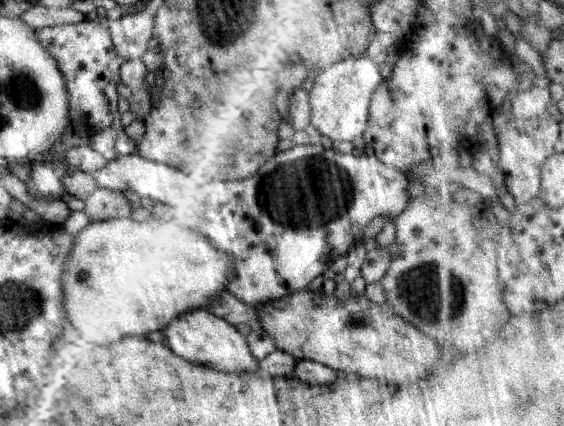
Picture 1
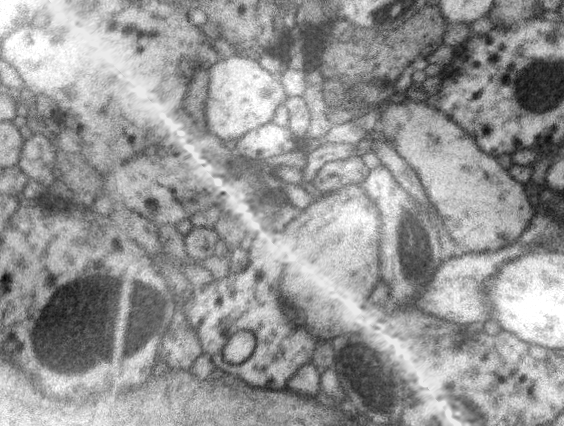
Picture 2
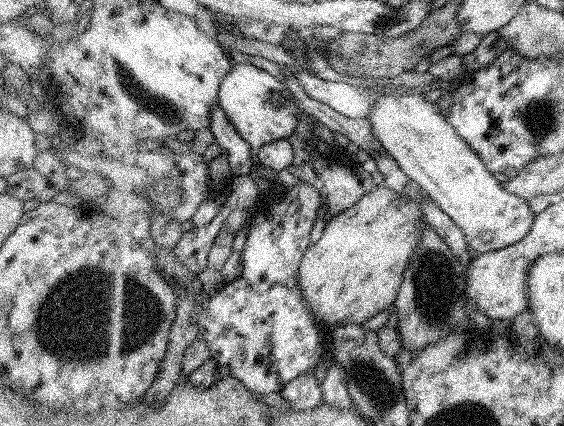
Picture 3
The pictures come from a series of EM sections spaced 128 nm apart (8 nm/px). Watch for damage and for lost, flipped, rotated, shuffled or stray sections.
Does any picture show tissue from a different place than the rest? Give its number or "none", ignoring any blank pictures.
none

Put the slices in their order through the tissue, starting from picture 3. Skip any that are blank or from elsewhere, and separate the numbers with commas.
3, 2, 1

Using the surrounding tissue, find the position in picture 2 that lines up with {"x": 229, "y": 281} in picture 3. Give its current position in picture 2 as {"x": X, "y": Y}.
{"x": 243, "y": 271}

